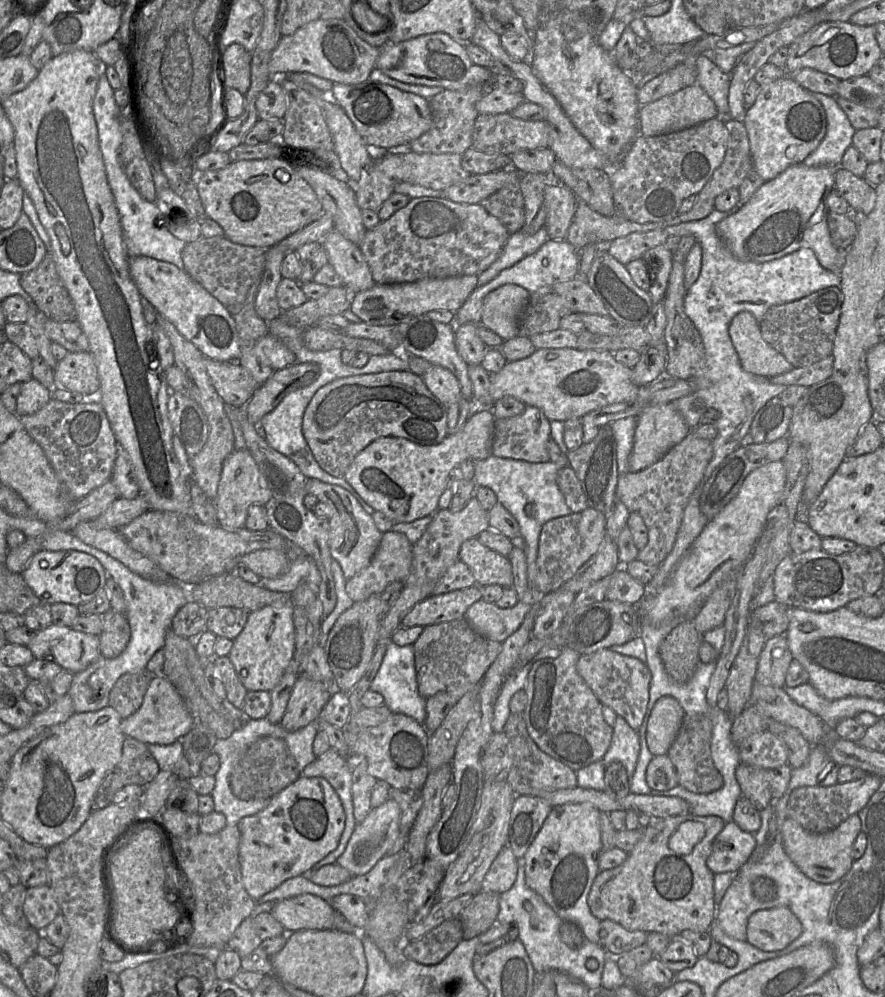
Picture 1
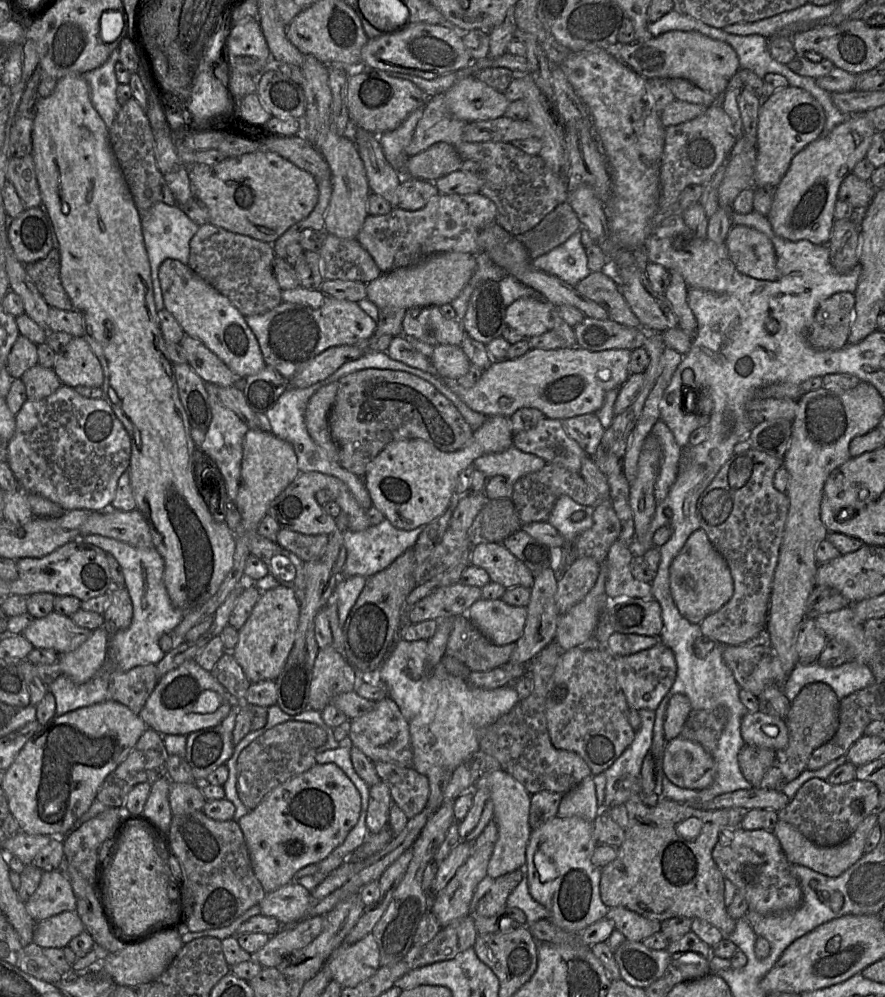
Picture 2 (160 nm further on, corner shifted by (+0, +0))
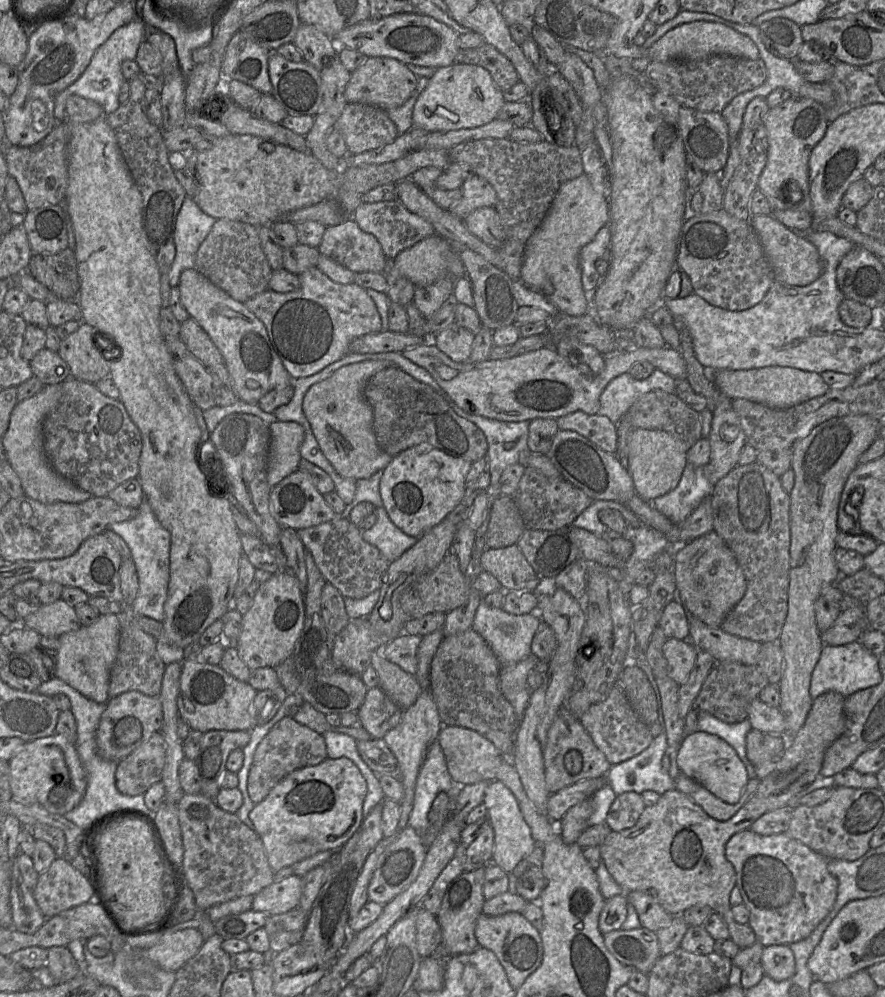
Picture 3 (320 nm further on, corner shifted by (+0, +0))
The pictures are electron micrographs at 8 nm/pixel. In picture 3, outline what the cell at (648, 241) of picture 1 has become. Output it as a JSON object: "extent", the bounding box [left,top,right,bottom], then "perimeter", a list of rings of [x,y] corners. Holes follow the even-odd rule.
{"extent":[676,208,774,311],"perimeter":[[[722,208],[686,218],[681,228],[676,267],[690,278],[693,293],[714,306],[732,311],[745,310],[759,303],[774,282],[749,220],[735,218]]]}

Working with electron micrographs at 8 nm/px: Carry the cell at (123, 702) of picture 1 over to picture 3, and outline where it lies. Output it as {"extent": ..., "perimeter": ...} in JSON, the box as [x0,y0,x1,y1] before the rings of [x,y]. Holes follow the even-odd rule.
{"extent":[109,610,166,699],"perimeter":[[[121,610],[117,617],[120,629],[119,645],[110,671],[109,699],[128,691],[138,691],[147,696],[159,696],[166,664],[156,651],[157,639],[133,623],[125,611]]]}

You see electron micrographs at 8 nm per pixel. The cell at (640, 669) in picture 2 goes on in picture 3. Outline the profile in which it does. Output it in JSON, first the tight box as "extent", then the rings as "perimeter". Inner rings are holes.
{"extent":[663,638,698,685],"perimeter":[[[669,638],[663,646],[667,673],[678,685],[684,685],[694,667],[698,649],[689,640]]]}

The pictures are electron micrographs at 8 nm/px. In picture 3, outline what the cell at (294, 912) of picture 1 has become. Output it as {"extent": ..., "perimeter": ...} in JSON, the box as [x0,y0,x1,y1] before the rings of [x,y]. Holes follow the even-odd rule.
{"extent":[252,875,302,916],"perimeter":[[[297,875],[274,881],[253,897],[252,910],[269,916],[289,912],[299,906],[302,880]]]}

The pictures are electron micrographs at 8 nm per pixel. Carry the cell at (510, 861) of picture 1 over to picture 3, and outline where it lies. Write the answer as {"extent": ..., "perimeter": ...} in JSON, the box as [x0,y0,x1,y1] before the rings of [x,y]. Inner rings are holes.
{"extent":[483,780,536,873],"perimeter":[[[494,780],[488,784],[483,804],[487,808],[487,816],[494,830],[492,863],[506,873],[510,873],[521,860],[532,852],[536,845],[531,829],[524,820],[514,794],[503,782]]]}

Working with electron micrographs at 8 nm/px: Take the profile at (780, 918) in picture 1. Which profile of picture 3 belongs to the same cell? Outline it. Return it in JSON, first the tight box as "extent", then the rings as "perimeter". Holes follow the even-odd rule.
{"extent":[761,944,796,981],"perimeter":[[[777,944],[764,947],[761,964],[765,975],[776,981],[787,980],[796,971],[794,953],[789,945]]]}

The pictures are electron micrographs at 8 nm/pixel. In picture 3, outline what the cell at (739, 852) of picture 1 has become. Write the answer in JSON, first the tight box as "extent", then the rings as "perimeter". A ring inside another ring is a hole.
{"extent":[725,830,838,947],"perimeter":[[[751,830],[730,838],[725,855],[736,871],[736,886],[750,913],[748,925],[764,947],[807,938],[831,911],[838,880],[828,870],[829,859],[786,833],[762,836]]]}

